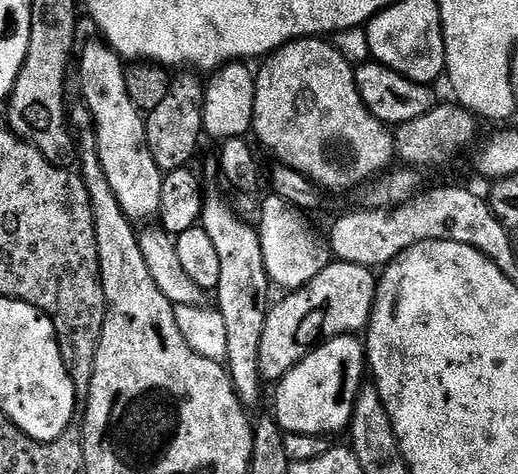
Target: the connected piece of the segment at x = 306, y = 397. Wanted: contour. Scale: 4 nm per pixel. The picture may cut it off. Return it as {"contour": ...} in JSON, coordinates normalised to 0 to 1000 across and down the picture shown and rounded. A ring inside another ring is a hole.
{"contour":[[[689,707],[651,709],[647,717],[633,717],[618,732],[606,734],[556,791],[535,804],[537,829],[529,835],[529,865],[533,890],[546,914],[571,918],[598,918],[643,922],[643,911],[666,914],[676,899],[676,884],[683,878],[683,852],[691,846],[691,831],[703,816],[699,783],[710,776],[707,736],[701,719]]]}

